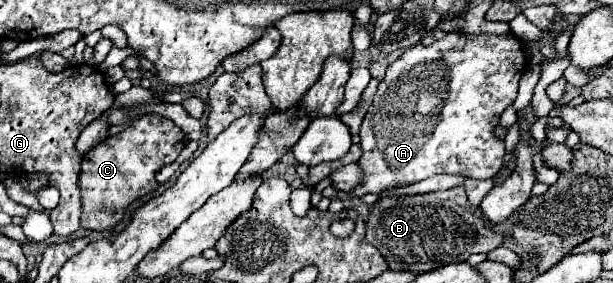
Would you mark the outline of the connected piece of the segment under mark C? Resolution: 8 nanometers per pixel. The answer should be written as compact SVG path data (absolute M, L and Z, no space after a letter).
M145 114L135 122L129 122L121 132L111 134L109 138L105 138L101 144L97 144L95 148L91 148L83 160L81 160L81 172L79 172L79 190L81 190L81 226L89 228L89 230L111 230L121 218L125 208L137 200L139 196L145 196L149 192L153 192L159 184L155 180L155 172L173 162L179 152L185 146L185 134L181 132L181 128L177 124L173 124L173 120L169 118L161 118L159 114Z

